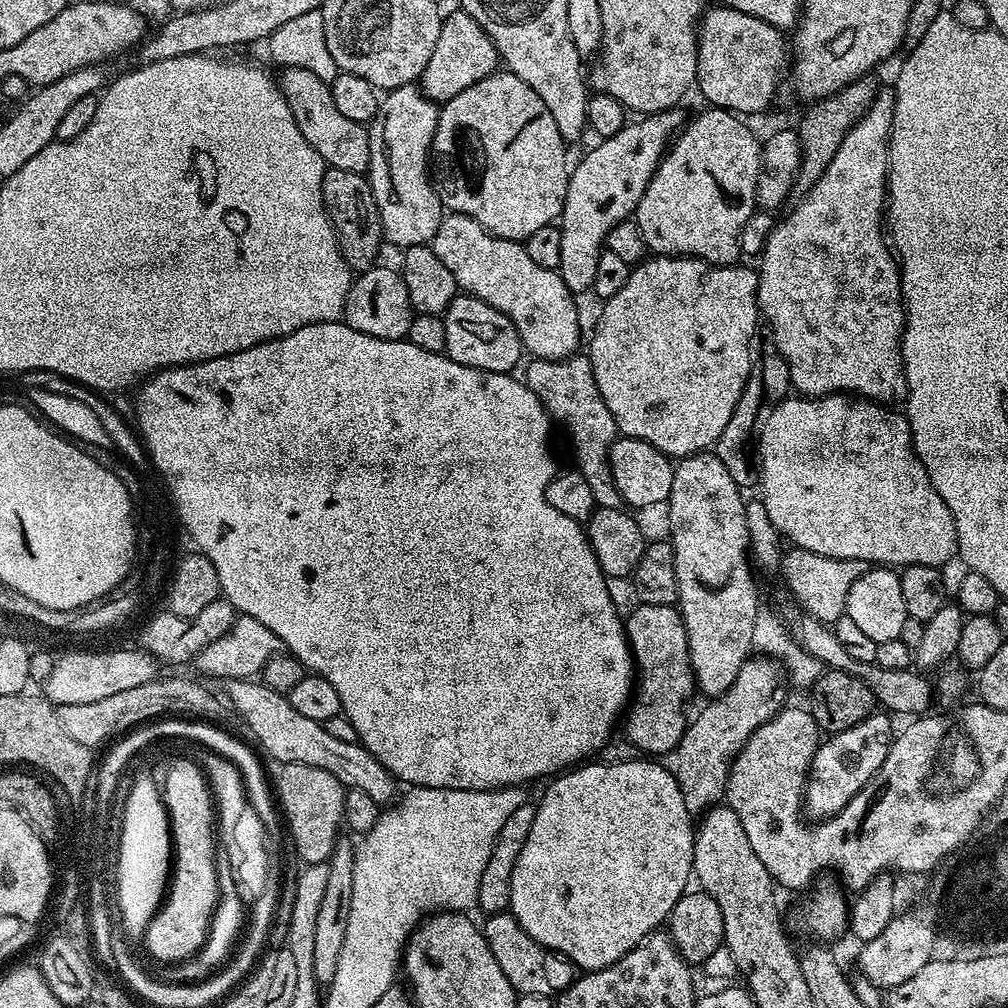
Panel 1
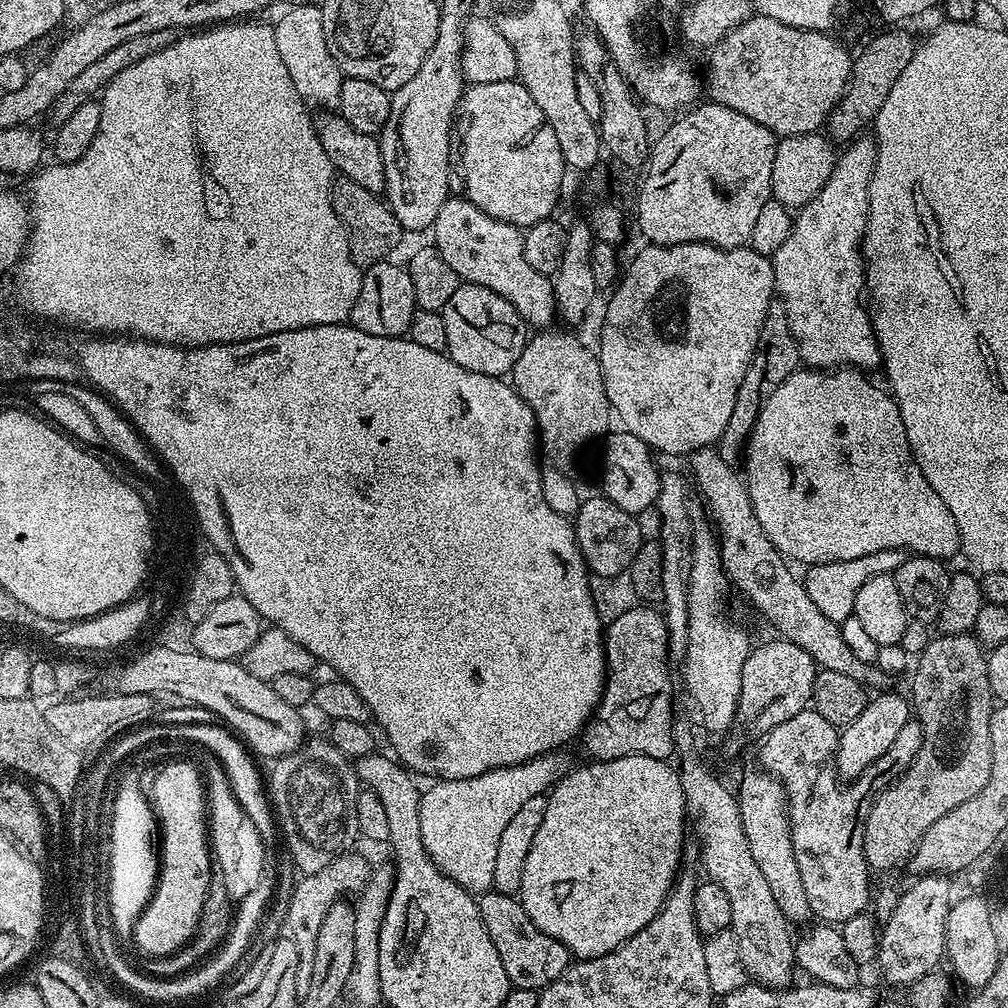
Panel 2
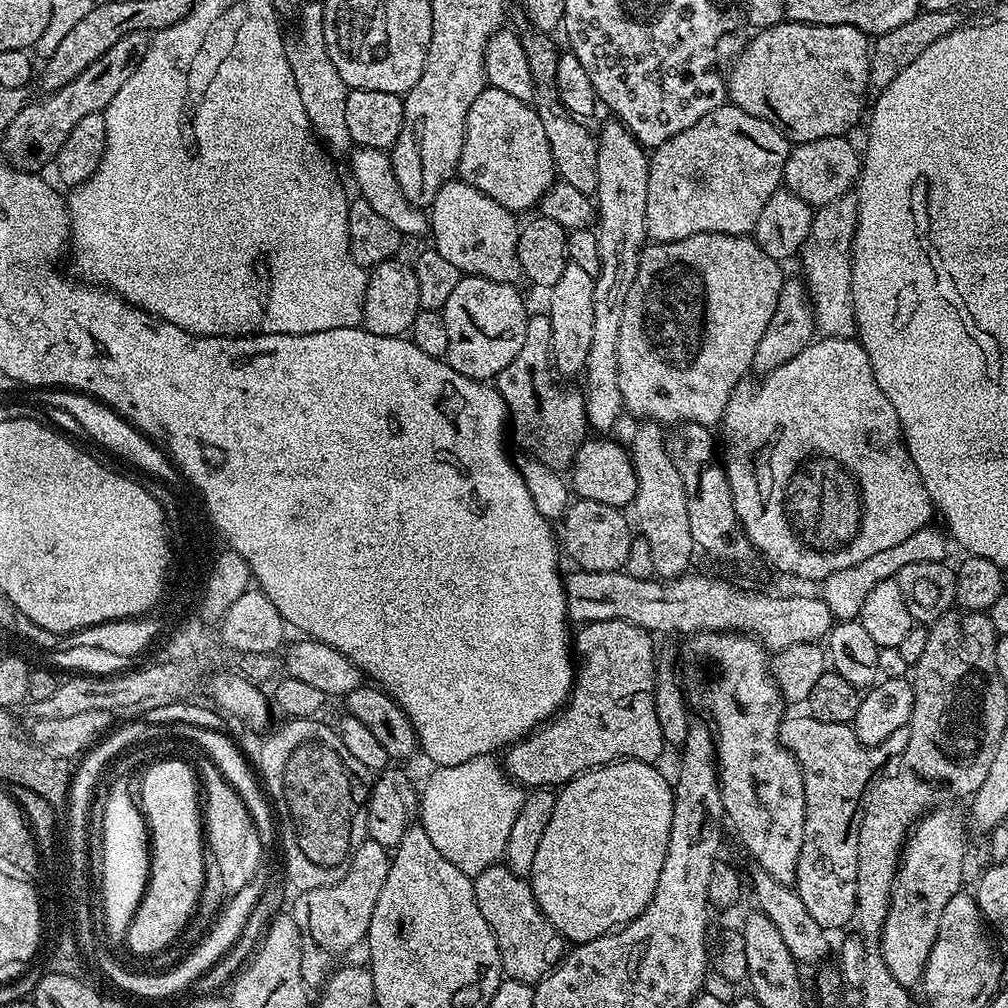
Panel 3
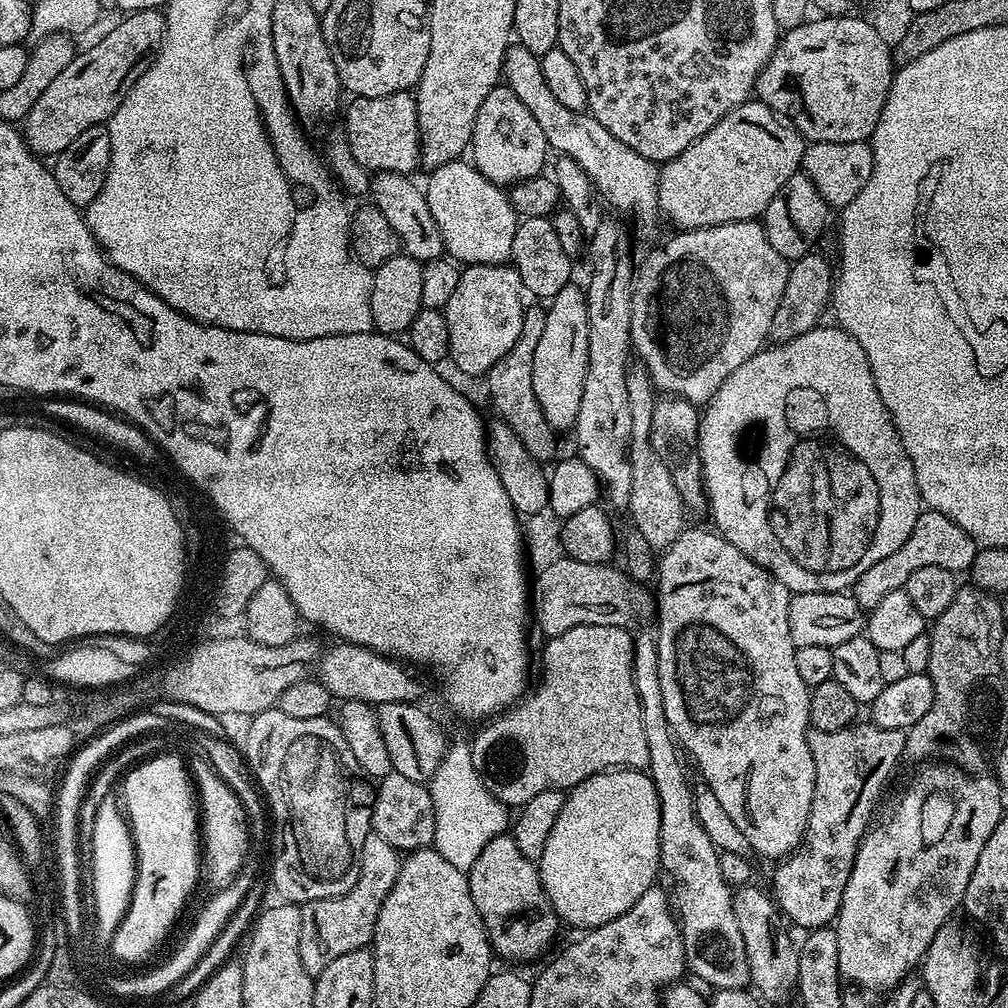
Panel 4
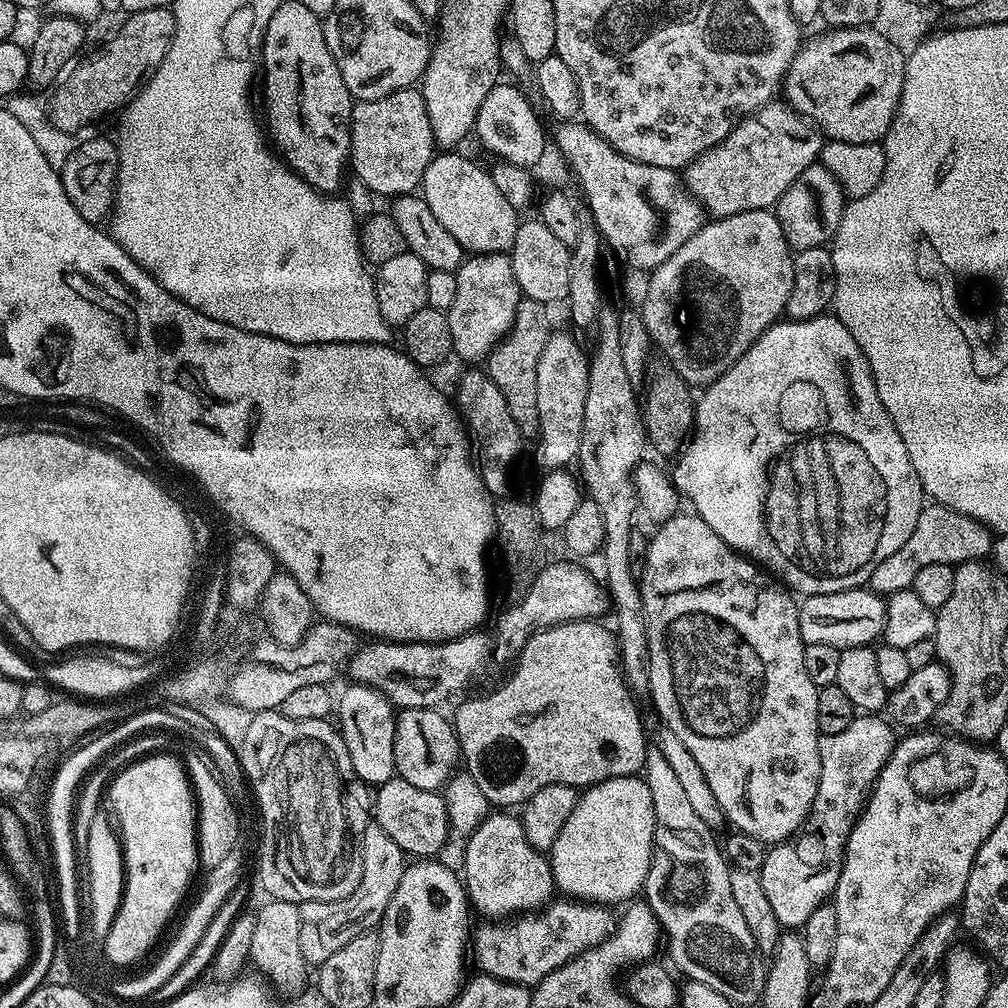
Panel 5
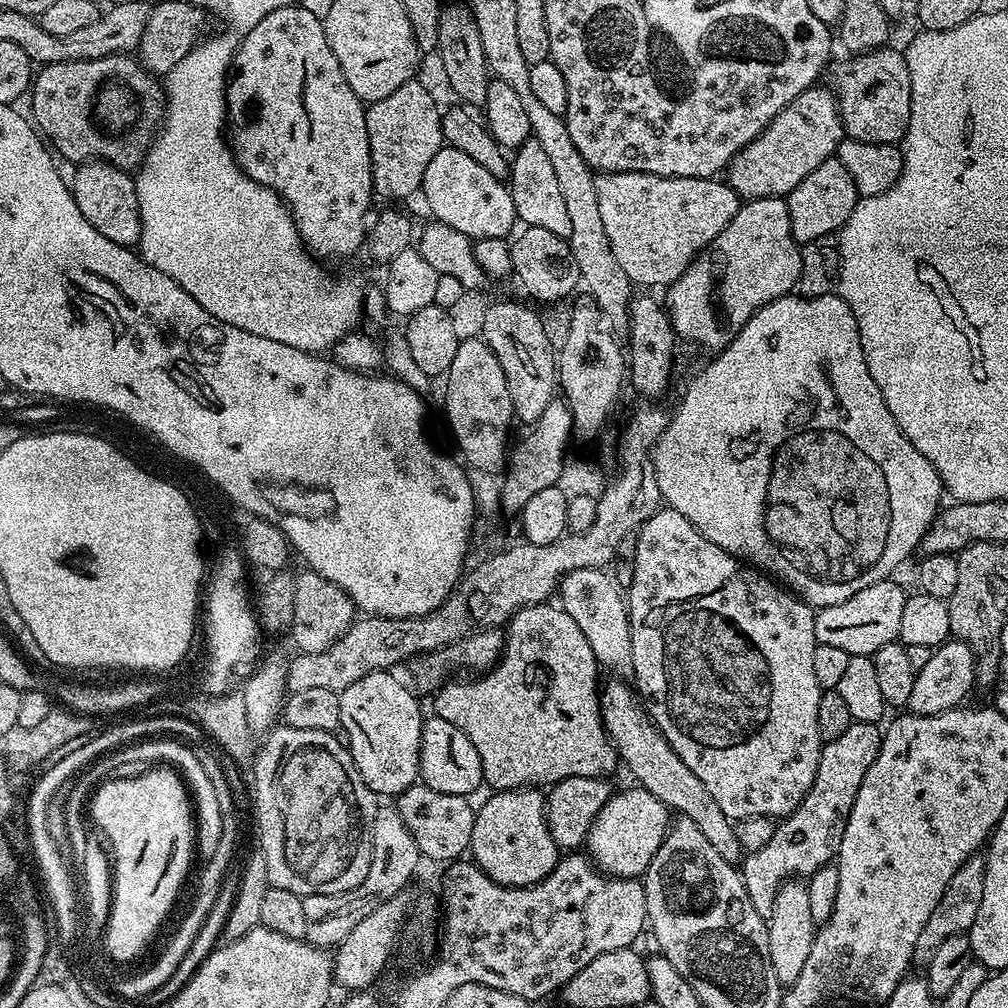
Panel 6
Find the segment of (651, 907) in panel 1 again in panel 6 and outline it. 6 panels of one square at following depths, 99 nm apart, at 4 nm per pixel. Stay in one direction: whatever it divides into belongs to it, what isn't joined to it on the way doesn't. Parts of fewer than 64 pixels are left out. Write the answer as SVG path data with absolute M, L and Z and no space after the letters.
M631 787L625 792L617 791L606 806L602 806L598 818L594 818L590 826L586 841L586 852L592 863L605 876L621 876L623 880L643 877L658 846L662 846L670 823L670 809L661 800L654 798L654 794L645 788Z

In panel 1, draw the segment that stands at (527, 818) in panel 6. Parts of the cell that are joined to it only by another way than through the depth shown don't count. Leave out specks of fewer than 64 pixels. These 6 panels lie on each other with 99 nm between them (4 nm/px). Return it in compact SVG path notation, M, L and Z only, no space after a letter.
M511 911L491 913L485 920L488 921L482 924L482 931L490 946L490 954L494 954L494 962L502 966L502 974L506 974L516 993L546 994L555 997L572 985L578 975L572 961L534 942L534 938L530 938L526 930L522 930L520 923L512 917Z

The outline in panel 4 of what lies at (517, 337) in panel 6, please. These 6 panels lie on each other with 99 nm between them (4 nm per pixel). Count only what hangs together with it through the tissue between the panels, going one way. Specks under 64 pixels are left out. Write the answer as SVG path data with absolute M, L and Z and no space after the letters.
M525 307L522 334L518 334L518 342L496 363L486 374L488 380L488 396L496 407L495 415L507 423L514 434L521 439L522 445L539 462L547 462L557 455L557 433L546 422L542 414L542 406L538 406L538 398L534 398L532 385L532 363L534 362L534 349L538 346L538 338L542 338L542 329L546 327L546 311L543 307Z

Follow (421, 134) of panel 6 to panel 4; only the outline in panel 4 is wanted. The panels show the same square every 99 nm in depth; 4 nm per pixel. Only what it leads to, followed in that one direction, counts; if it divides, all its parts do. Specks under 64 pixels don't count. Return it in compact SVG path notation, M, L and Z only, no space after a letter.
M406 91L378 98L357 96L349 101L348 109L347 104L343 109L342 131L350 142L350 150L357 162L372 174L382 171L415 173L420 159L420 131L415 95Z

